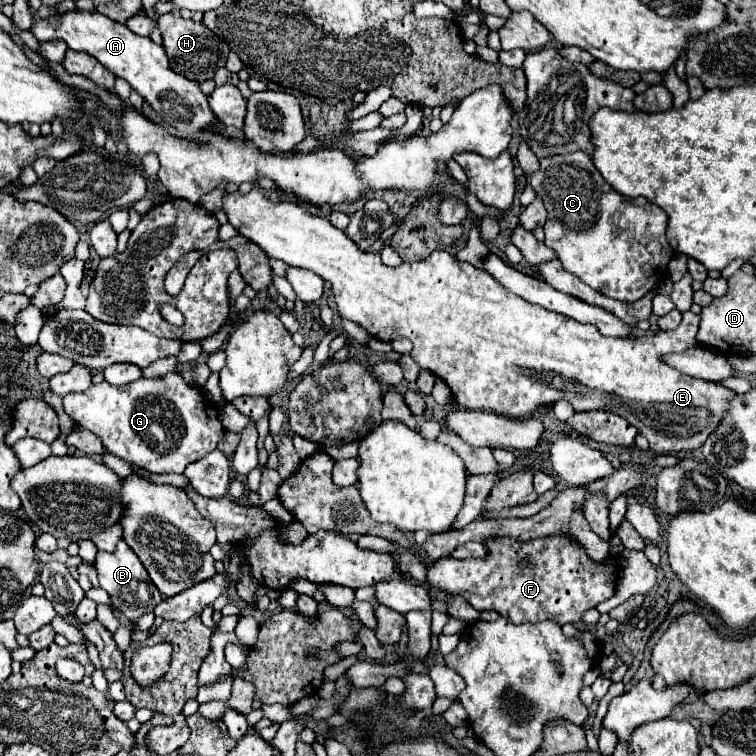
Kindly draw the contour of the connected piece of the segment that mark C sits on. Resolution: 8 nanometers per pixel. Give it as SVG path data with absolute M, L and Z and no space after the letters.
M574 151L568 155L554 155L552 159L544 157L540 159L538 171L524 175L524 185L534 189L536 197L542 199L548 211L548 221L544 225L544 243L556 251L562 267L584 281L588 287L616 301L634 303L664 279L664 269L668 263L666 257L674 255L672 247L666 241L666 213L644 197L628 199L624 195L618 195L600 177L600 171L590 161L590 155L584 151Z

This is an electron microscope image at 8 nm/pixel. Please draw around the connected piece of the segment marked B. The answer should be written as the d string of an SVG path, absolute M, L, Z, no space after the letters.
M118 541L116 549L112 553L98 551L94 565L96 565L96 571L98 571L100 587L110 595L112 605L118 611L122 611L126 615L126 619L134 621L140 615L150 613L162 601L162 595L160 595L160 591L156 591L154 583L148 579L144 565L140 563L140 559L136 559L136 553L124 541Z

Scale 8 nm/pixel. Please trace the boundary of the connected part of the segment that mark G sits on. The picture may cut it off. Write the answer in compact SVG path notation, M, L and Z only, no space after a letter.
M176 373L160 379L140 377L122 387L104 381L88 387L88 391L64 395L62 403L66 415L82 429L98 435L108 453L158 475L182 473L186 465L214 451L224 435L218 407Z

